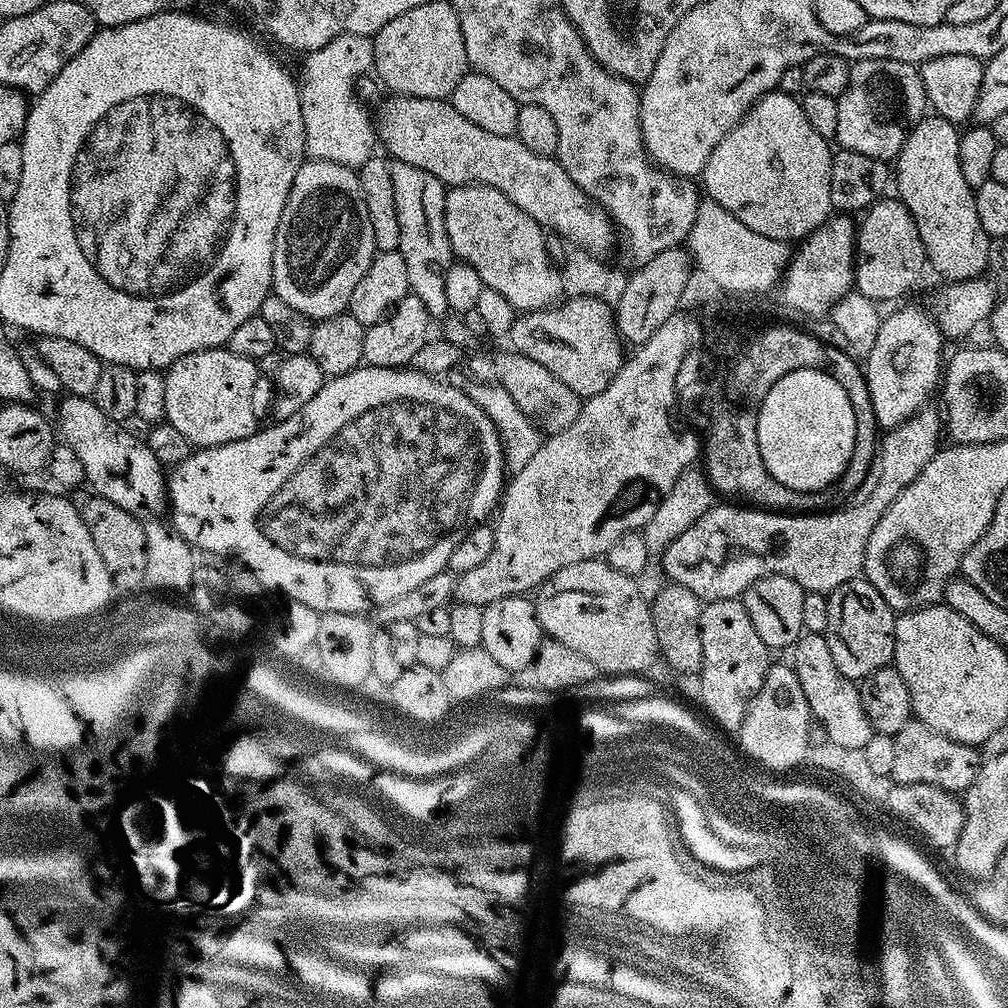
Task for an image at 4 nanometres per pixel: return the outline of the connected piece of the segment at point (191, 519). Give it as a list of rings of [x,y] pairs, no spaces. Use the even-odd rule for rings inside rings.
[[[361,366],[354,369],[350,374],[342,374],[341,376],[325,379],[322,390],[318,390],[318,394],[314,394],[314,398],[310,398],[310,402],[306,402],[306,406],[302,406],[302,410],[298,410],[298,414],[294,414],[285,420],[276,420],[272,422],[269,428],[261,427],[250,438],[242,438],[238,442],[230,442],[222,446],[201,448],[193,451],[192,455],[186,458],[186,462],[175,465],[167,477],[168,508],[170,509],[170,516],[172,512],[172,520],[170,519],[172,531],[177,532],[186,543],[192,545],[193,549],[199,550],[201,553],[204,551],[213,552],[216,556],[232,556],[228,558],[235,558],[239,563],[247,566],[265,589],[273,588],[274,591],[280,592],[276,594],[279,594],[281,597],[294,602],[302,602],[302,606],[310,606],[314,611],[321,614],[326,612],[359,612],[368,614],[379,605],[386,602],[394,602],[394,598],[400,598],[402,594],[407,594],[410,589],[417,587],[421,582],[426,582],[426,578],[434,578],[434,574],[447,569],[450,554],[454,554],[454,548],[458,546],[458,542],[462,542],[462,538],[470,529],[478,524],[485,523],[497,511],[498,505],[502,500],[502,493],[506,487],[504,443],[501,440],[499,430],[487,416],[486,411],[482,410],[476,402],[472,402],[471,398],[464,393],[463,387],[457,386],[455,388],[454,385],[447,384],[448,382],[444,378],[422,374],[411,366],[402,368],[369,368]]]

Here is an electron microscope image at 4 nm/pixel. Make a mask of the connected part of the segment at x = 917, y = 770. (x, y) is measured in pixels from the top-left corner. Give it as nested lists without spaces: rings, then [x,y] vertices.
[[[911,719],[892,737],[894,742],[894,770],[890,777],[895,784],[929,784],[947,792],[963,794],[978,778],[982,763],[981,749],[971,744],[954,742],[946,734],[938,734],[926,722]]]

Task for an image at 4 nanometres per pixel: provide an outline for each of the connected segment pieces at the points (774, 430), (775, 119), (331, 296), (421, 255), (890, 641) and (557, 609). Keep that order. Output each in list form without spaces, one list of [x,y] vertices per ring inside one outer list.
[[[823,367],[794,370],[770,386],[764,399],[759,401],[758,408],[760,412],[755,413],[758,450],[762,450],[762,462],[766,462],[766,470],[770,470],[770,474],[774,474],[782,486],[795,492],[815,494],[831,489],[848,469],[854,446],[858,443],[854,408],[846,391],[842,390],[831,372]]]
[[[773,90],[766,93],[762,99],[756,101],[752,105],[752,109],[729,130],[726,138],[722,138],[722,142],[718,142],[718,146],[714,146],[714,154],[710,154],[710,162],[706,162],[702,173],[702,188],[706,193],[707,199],[718,202],[718,206],[730,210],[730,214],[734,214],[734,218],[738,218],[738,222],[743,222],[745,226],[750,226],[750,230],[755,230],[758,234],[766,234],[766,238],[774,238],[785,242],[799,242],[814,230],[821,228],[828,220],[828,217],[833,215],[834,209],[830,202],[832,154],[833,149],[830,147],[829,141],[824,140],[822,134],[818,134],[818,130],[814,130],[814,126],[810,126],[810,121],[806,118],[806,110],[802,110],[800,100],[785,92]]]
[[[305,159],[298,174],[294,174],[294,186],[286,198],[278,230],[274,234],[272,255],[272,292],[282,302],[302,310],[314,322],[348,311],[350,294],[354,286],[362,282],[362,274],[370,270],[370,262],[376,257],[374,226],[370,226],[370,210],[366,210],[366,198],[362,194],[359,175],[346,166],[338,166],[325,160]]]
[[[393,163],[394,202],[398,205],[398,230],[402,230],[399,251],[406,258],[406,278],[411,295],[426,306],[429,317],[444,318],[450,309],[446,302],[446,270],[454,262],[450,238],[446,234],[444,193],[446,185],[418,166]]]
[[[857,578],[842,582],[838,590],[827,593],[830,606],[830,618],[826,621],[826,635],[830,646],[830,655],[834,663],[846,678],[854,681],[866,679],[874,670],[882,670],[893,663],[894,630],[897,613],[874,590],[869,580]]]
[[[607,559],[574,562],[574,566],[558,570],[558,574],[554,574],[545,584],[540,585],[535,593],[534,603],[543,635],[562,642],[562,646],[570,646],[570,650],[578,650],[578,654],[590,658],[597,673],[618,676],[644,674],[648,672],[647,668],[658,660],[660,647],[658,634],[654,634],[651,603],[642,598],[635,579],[614,570],[614,566],[610,566]]]

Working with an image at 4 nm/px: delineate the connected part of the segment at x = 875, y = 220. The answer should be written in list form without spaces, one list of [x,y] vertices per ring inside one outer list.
[[[881,198],[863,213],[856,230],[856,270],[854,288],[866,298],[877,302],[904,296],[920,280],[926,269],[922,234],[899,198]]]

